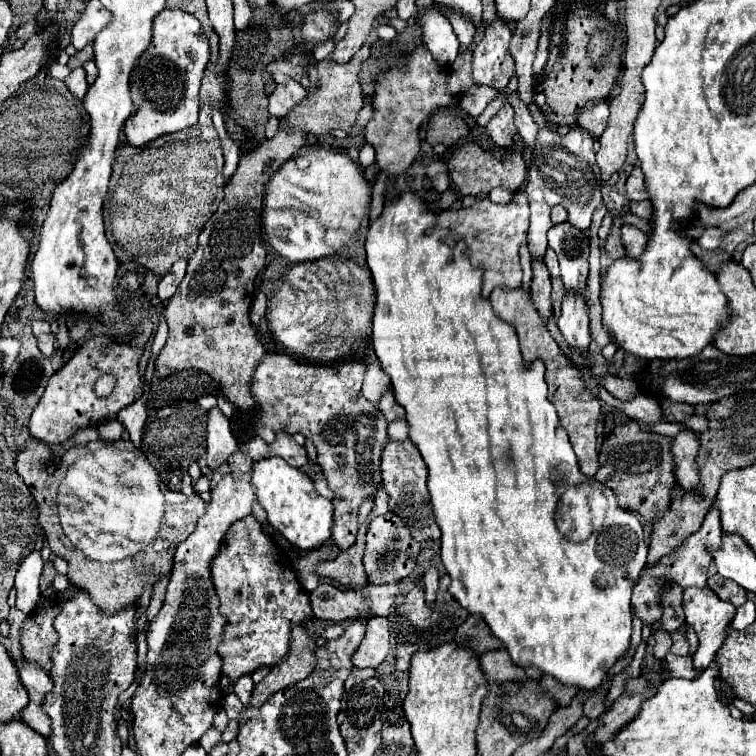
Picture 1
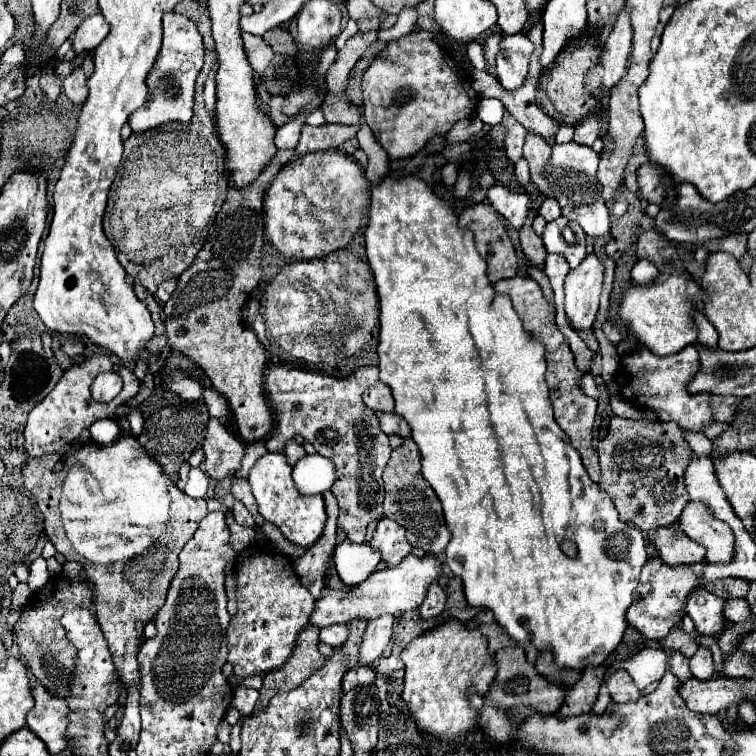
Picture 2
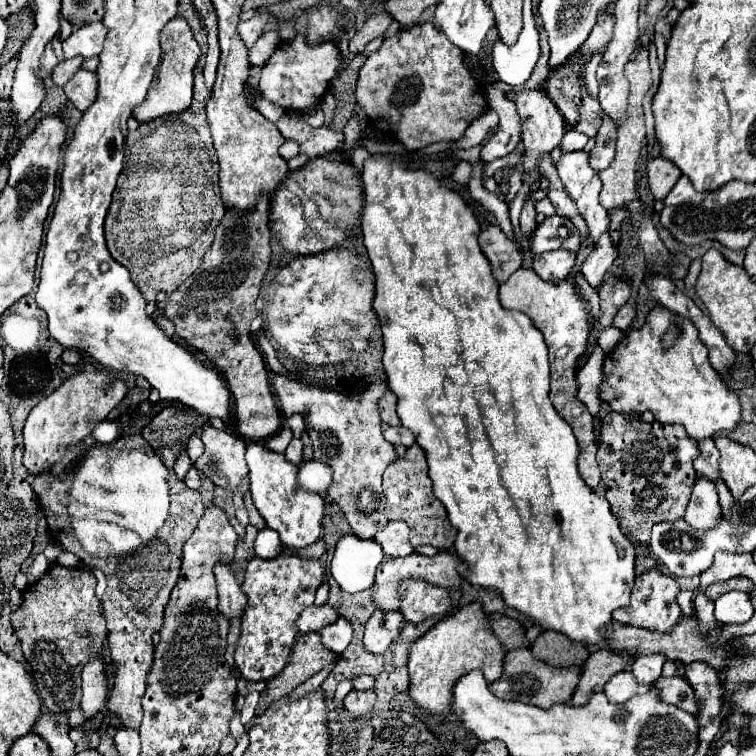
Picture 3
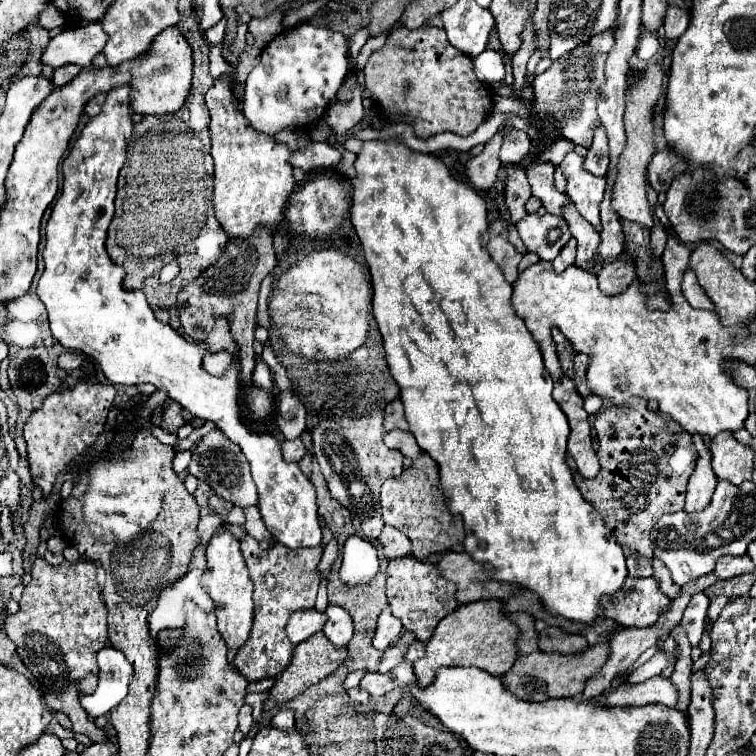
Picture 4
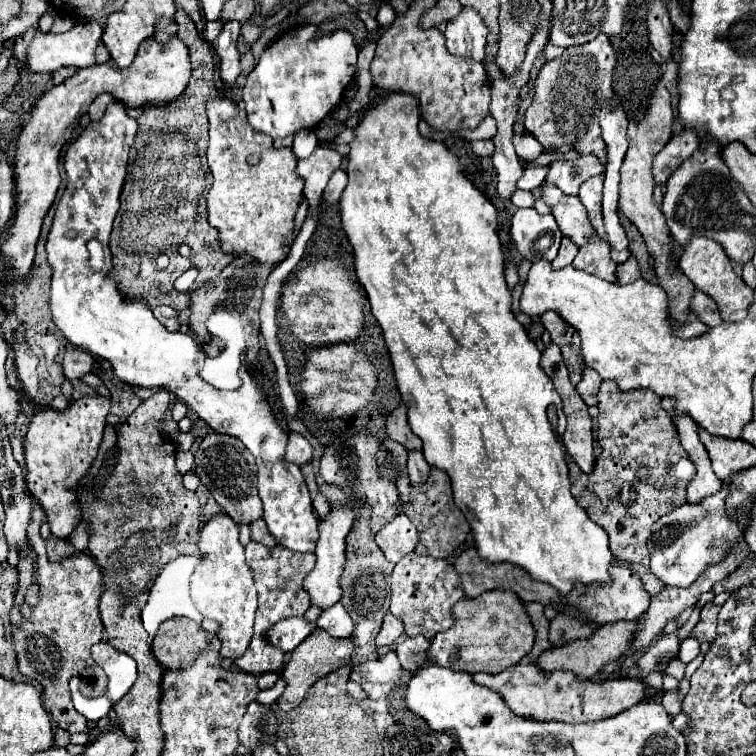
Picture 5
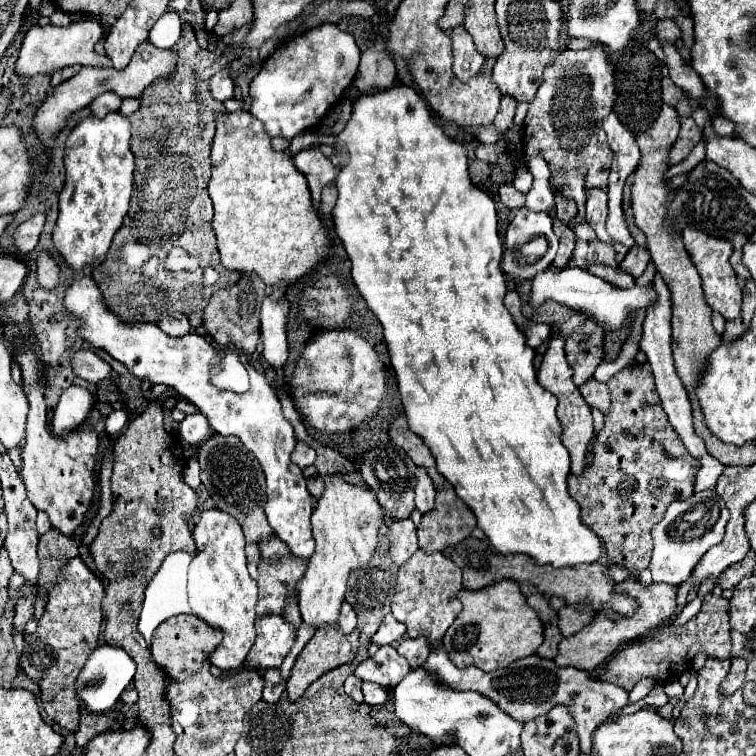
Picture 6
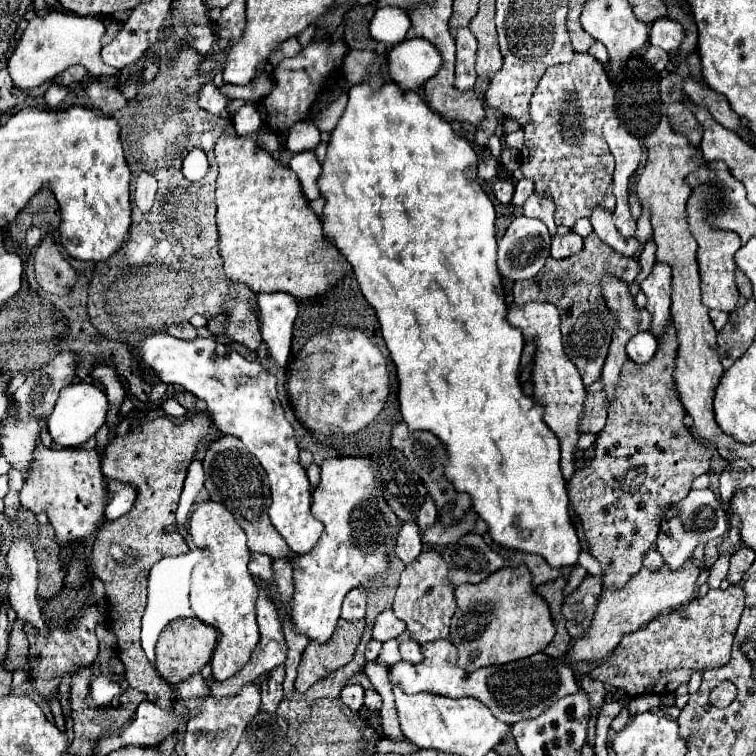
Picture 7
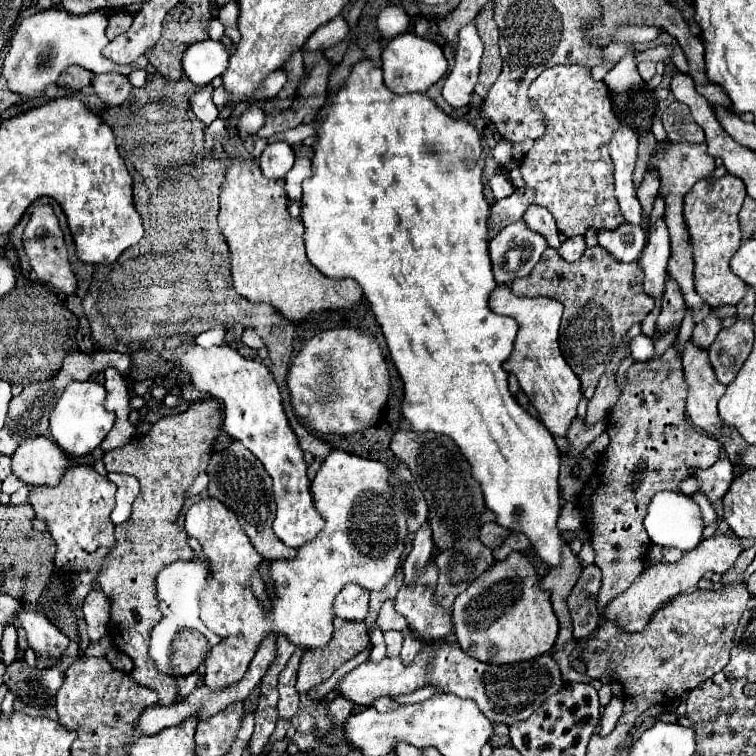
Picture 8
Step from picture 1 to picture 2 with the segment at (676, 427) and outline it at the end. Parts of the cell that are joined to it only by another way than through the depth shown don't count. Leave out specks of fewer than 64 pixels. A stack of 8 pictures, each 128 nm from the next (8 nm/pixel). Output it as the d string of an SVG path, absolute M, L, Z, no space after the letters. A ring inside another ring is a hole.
M684 432L688 444L692 446L696 456L710 456L712 454L712 440L708 440L702 432L694 434L694 432Z

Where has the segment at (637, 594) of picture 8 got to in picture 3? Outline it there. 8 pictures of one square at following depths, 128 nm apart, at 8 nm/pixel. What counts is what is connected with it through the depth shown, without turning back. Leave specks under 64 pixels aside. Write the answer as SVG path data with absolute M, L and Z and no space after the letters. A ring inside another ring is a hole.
M520 648L520 650L512 650L506 654L504 674L500 680L490 684L490 690L504 700L516 700L516 702L524 702L524 704L550 708L552 704L568 702L572 698L572 692L580 680L580 674L582 674L582 666L552 668L548 664L542 664L542 660L536 660L536 656L530 652L530 648Z

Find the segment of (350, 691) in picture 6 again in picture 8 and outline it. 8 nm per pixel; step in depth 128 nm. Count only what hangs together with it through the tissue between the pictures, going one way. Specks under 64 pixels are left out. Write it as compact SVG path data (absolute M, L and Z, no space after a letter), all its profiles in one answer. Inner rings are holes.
M336 696L330 704L328 704L328 716L332 718L332 724L342 724L350 714L352 714L352 702L342 698L342 696Z

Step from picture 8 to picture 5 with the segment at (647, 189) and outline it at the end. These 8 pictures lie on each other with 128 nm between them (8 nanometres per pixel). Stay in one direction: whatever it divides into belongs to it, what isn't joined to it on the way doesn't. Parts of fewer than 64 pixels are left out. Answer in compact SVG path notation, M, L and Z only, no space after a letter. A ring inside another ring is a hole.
M630 256L624 264L618 264L616 274L618 274L618 284L630 284L630 282L634 282L632 276L640 276L640 270L638 270L638 262L636 262L636 258Z

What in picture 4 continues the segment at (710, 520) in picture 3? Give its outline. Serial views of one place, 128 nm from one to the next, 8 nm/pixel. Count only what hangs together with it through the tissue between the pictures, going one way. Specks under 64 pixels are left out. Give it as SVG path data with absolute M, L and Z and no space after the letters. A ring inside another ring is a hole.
M692 436L694 440L694 448L698 452L698 460L696 460L696 470L690 476L688 482L688 492L686 492L686 512L698 512L704 510L710 504L710 498L714 494L714 488L718 484L716 474L712 472L710 466L710 450L704 444L702 436Z

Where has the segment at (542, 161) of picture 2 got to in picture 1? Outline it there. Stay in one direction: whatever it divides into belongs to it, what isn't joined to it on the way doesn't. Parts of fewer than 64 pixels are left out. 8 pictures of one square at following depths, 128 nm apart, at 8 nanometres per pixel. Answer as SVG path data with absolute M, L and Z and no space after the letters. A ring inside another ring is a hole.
M510 94L510 96L508 96L508 104L512 104L512 108L514 108L514 112L516 112L514 118L516 118L516 126L518 126L518 132L520 132L522 142L524 142L526 146L534 148L536 136L538 136L538 130L540 130L540 128L534 124L534 120L532 120L526 104L518 98L518 94Z

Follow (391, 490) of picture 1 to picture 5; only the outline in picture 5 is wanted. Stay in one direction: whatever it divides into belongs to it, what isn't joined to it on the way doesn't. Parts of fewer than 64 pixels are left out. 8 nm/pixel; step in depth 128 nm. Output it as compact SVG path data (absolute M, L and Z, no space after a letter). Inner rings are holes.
M432 468L428 482L424 484L424 488L416 490L410 488L410 500L408 506L404 508L398 502L398 512L400 514L408 514L408 518L412 520L412 524L418 530L418 546L416 552L418 554L426 554L426 556L438 556L438 558L448 558L458 546L464 544L468 532L470 532L470 524L466 522L464 514L458 510L458 506L454 504L452 498L452 486L450 486L450 478L446 472Z

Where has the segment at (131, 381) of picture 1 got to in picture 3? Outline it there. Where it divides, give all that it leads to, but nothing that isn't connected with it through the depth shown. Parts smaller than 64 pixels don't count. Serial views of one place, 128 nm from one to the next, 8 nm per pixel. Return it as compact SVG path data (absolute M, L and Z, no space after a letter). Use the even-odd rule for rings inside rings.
M82 372L74 378L64 380L58 396L60 420L26 420L24 424L24 466L28 468L28 472L38 476L50 470L72 444L78 444L86 436L90 436L94 426L102 422L124 396L126 396L126 384L116 374ZM104 384L108 384L110 392L104 392Z

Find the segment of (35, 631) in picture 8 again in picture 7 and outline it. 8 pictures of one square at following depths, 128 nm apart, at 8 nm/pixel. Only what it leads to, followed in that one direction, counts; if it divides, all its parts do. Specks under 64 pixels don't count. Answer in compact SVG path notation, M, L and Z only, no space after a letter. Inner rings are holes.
M14 540L8 552L8 566L12 570L12 580L8 586L8 602L16 610L18 620L24 624L32 624L38 634L48 636L46 624L40 614L36 584L38 584L38 570L36 570L36 556L28 540Z

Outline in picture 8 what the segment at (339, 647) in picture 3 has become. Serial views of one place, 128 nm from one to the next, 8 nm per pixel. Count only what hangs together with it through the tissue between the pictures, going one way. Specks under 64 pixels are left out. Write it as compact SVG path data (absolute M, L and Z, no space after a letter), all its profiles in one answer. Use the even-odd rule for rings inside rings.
M346 584L334 600L336 616L344 620L364 620L368 614L368 596L370 592L358 584Z

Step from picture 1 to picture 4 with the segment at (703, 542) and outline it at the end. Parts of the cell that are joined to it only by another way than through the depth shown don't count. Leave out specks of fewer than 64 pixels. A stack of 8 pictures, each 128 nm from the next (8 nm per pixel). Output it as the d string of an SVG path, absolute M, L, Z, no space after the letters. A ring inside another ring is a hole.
M634 578L624 580L622 598L620 594L612 600L604 600L602 616L616 620L620 626L652 626L662 612L668 608L668 596L660 592L654 578Z

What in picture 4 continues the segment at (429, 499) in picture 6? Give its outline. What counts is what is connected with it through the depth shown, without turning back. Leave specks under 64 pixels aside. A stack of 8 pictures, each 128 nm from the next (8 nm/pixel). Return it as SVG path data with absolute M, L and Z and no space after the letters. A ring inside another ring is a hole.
M386 432L384 434L384 444L388 446L388 448L396 448L396 450L400 450L404 456L408 456L410 460L416 460L416 456L420 454L420 446L416 444L416 440L414 440L414 436L410 434L410 432Z

